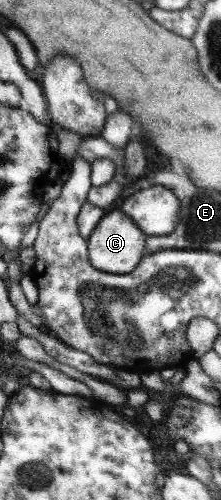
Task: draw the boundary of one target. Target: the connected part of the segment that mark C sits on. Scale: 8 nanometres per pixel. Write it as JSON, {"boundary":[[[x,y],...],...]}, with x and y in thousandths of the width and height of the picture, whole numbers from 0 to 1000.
{"boundary":[[[543,420],[471,428],[394,476],[394,518],[434,538],[489,548],[557,550],[597,544],[652,504],[661,472]]]}

